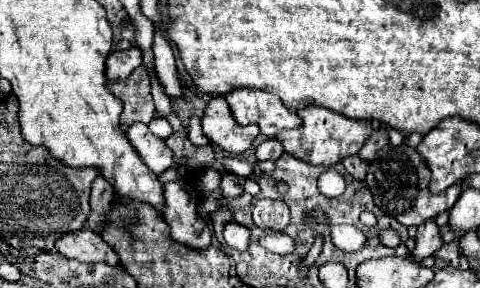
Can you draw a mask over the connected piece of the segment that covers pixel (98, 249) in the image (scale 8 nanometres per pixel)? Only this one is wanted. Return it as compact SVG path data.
M83 227L79 231L71 231L67 235L63 235L61 239L57 239L55 249L69 257L69 259L77 259L77 261L87 261L87 263L109 263L109 265L119 265L119 257L117 251L113 251L111 245L107 245L99 233Z

